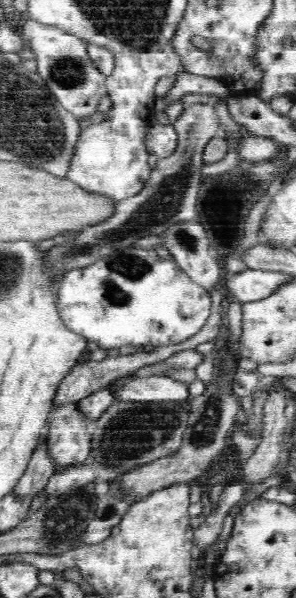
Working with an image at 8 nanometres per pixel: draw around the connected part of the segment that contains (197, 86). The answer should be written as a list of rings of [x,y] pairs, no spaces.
[[[182,73],[165,96],[159,96],[154,99],[152,103],[154,111],[164,112],[170,103],[178,102],[186,93],[206,93],[206,95],[215,95],[224,99],[230,97],[227,87],[218,83],[217,79]]]

